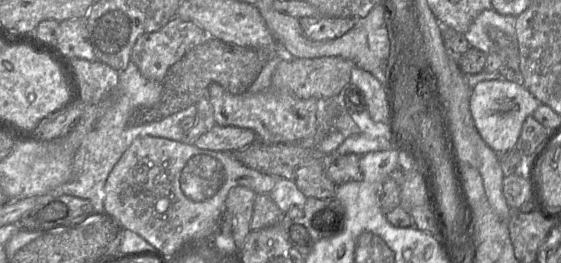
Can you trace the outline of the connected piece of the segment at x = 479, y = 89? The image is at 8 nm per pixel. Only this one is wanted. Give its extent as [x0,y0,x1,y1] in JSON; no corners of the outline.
[470,80,540,153]

